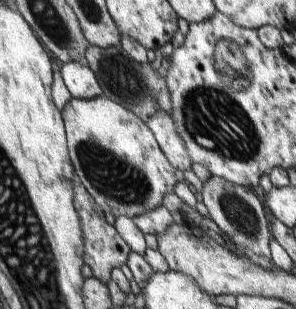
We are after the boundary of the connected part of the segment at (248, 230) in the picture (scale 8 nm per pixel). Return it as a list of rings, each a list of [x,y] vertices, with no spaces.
[[[210,175],[208,180],[202,183],[200,200],[208,210],[210,220],[228,237],[236,247],[250,250],[256,256],[270,257],[268,254],[268,242],[270,242],[270,226],[264,214],[262,204],[258,198],[246,190],[246,187],[236,186],[231,181]]]

